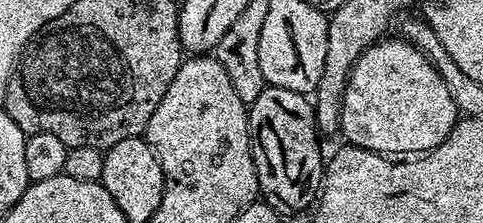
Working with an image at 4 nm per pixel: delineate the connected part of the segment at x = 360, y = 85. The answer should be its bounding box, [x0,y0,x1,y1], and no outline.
[340,37,460,156]

